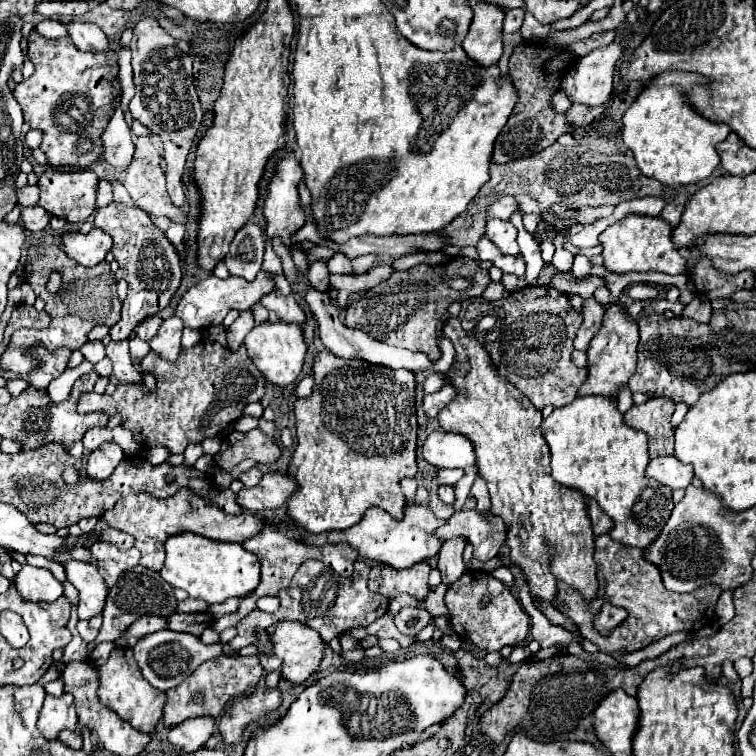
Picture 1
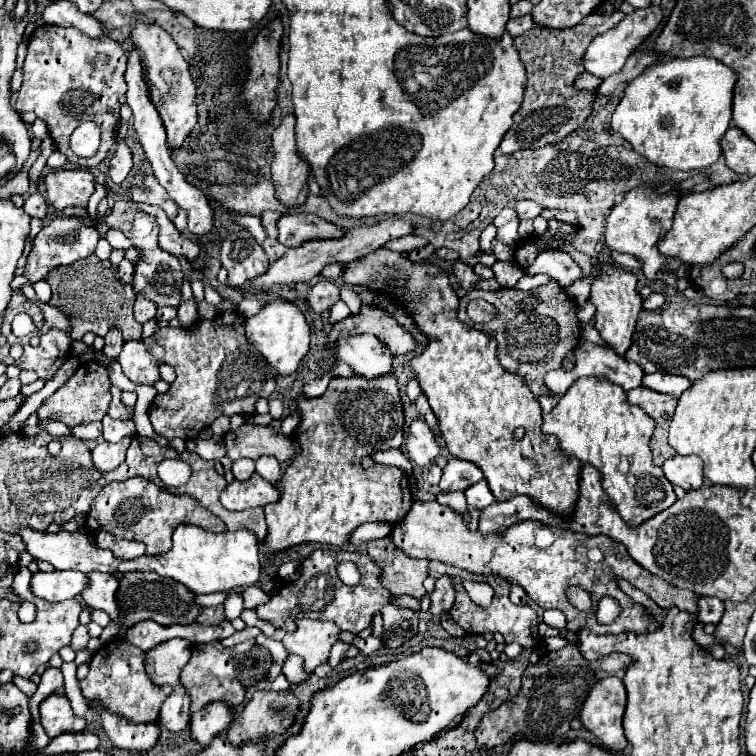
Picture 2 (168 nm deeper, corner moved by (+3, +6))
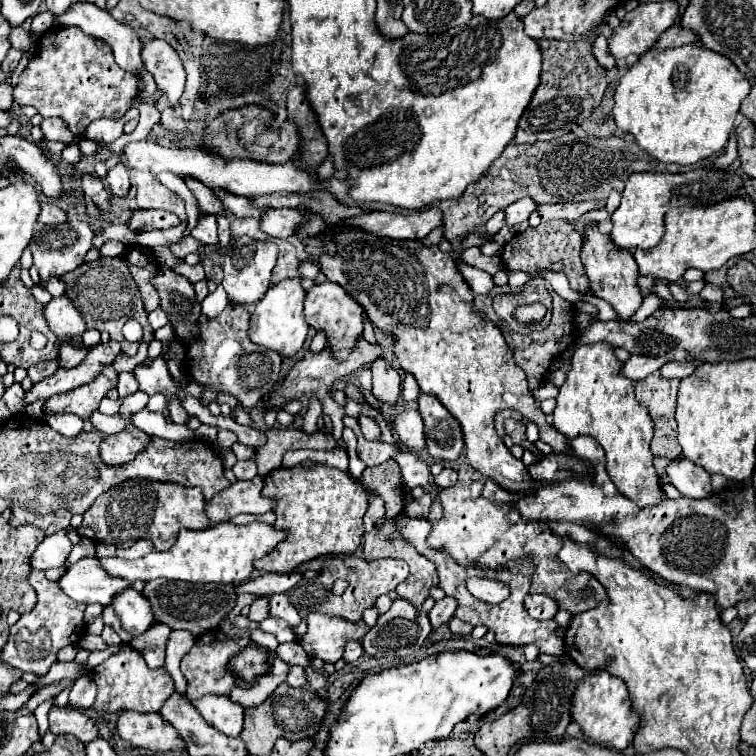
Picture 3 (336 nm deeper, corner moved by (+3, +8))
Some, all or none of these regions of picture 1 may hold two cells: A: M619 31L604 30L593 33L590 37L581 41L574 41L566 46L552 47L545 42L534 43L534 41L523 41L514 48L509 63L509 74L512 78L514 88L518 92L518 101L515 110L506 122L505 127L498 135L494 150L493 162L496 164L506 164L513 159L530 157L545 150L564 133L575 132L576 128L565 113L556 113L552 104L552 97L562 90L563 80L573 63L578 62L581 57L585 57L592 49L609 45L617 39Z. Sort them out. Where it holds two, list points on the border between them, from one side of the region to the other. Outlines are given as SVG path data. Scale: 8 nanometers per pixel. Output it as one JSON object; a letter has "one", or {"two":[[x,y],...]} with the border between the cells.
{"A":"one"}

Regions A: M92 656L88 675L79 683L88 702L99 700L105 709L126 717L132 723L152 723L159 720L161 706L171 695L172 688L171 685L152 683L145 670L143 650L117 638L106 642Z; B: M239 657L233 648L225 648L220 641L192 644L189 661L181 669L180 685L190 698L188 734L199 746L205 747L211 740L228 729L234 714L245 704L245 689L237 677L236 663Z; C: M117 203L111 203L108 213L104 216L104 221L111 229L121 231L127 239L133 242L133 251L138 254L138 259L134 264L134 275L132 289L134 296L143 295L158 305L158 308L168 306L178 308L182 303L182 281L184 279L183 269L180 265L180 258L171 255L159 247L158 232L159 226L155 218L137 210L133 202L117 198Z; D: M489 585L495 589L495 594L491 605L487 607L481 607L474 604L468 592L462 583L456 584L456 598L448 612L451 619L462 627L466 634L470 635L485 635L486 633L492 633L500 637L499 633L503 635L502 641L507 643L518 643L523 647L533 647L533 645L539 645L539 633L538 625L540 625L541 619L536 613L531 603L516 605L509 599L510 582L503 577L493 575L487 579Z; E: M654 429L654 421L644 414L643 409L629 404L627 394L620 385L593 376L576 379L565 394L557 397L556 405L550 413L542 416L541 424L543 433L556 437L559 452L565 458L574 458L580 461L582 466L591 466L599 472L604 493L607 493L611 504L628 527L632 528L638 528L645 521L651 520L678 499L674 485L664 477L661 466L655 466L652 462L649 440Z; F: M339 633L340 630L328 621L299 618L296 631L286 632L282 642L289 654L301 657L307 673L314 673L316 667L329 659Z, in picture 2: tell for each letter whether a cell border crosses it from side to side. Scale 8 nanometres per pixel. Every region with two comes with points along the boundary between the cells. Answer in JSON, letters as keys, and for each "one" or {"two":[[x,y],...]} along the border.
{"A":"one","B":{"two":[[234,713],[224,703],[215,700],[190,714]]},"C":"one","D":"one","E":"one","F":"one"}

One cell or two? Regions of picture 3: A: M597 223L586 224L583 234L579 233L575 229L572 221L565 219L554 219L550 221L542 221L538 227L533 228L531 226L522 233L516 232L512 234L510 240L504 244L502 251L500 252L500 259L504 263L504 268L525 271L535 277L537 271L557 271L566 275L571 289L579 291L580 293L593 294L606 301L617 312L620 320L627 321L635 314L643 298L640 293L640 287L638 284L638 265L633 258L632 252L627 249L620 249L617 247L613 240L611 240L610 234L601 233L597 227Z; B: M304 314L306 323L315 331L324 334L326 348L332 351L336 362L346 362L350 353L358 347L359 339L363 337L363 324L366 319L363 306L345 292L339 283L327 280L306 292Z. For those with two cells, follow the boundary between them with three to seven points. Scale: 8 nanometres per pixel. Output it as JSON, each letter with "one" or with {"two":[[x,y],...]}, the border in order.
{"A":{"two":[[582,234],[579,253],[580,261],[592,293]]},"B":"one"}

